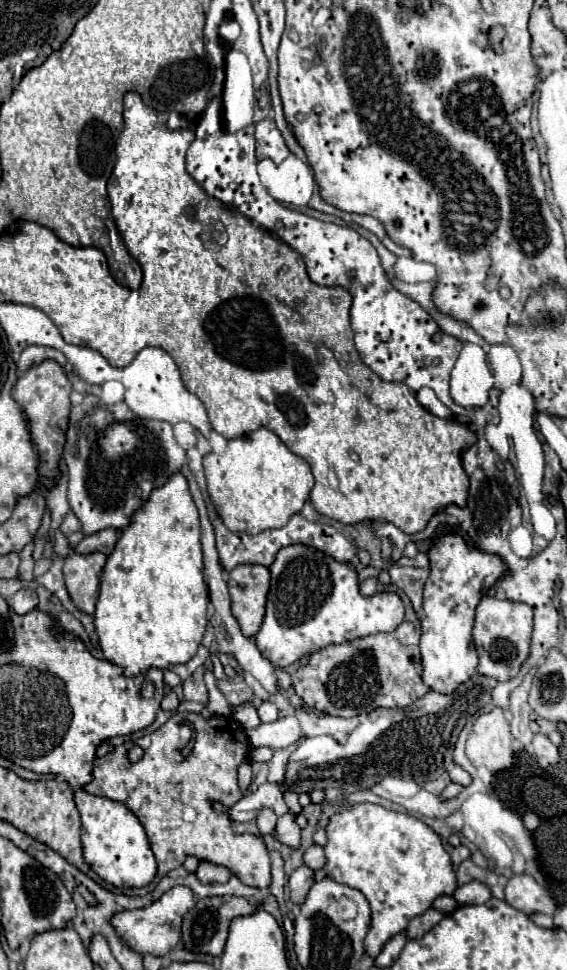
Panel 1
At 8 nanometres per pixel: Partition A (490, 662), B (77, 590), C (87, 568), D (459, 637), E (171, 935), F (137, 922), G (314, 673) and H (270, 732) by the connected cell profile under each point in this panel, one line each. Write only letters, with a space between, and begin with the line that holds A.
A
B C
D
E F
G
H

